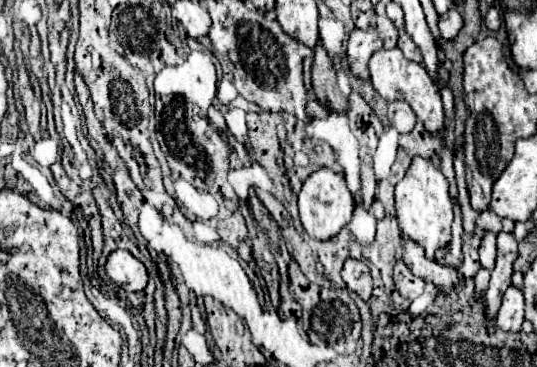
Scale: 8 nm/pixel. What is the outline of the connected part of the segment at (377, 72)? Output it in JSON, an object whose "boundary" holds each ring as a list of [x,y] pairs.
{"boundary":[[[396,47],[396,49],[380,49],[372,55],[370,63],[370,79],[372,79],[372,85],[374,89],[380,93],[380,97],[384,97],[386,101],[392,101],[392,99],[404,99],[416,113],[416,117],[424,123],[426,131],[428,133],[442,133],[444,131],[444,107],[442,107],[442,97],[440,97],[440,89],[438,85],[430,79],[428,71],[420,65],[420,63],[414,63],[414,61],[408,61],[402,51]]]}

